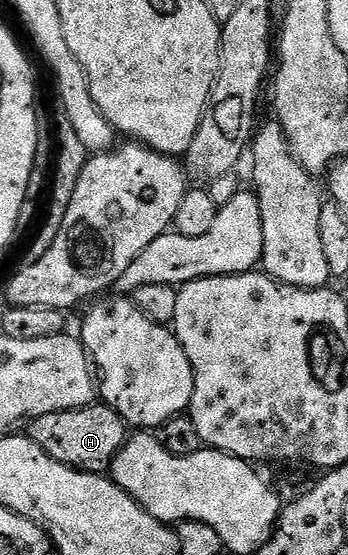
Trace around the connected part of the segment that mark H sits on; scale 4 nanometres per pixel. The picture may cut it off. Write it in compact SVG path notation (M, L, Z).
M96 401L87 407L45 413L28 424L26 435L34 441L34 445L38 445L38 449L42 449L42 453L46 453L46 457L73 467L75 471L104 475L111 468L120 447L128 442L130 428L114 409Z

